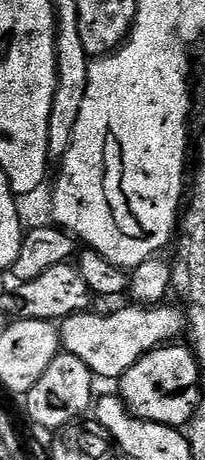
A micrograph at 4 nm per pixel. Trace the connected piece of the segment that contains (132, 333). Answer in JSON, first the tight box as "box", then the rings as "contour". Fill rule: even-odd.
{"box":[59,303,187,379],"contour":[[[162,303],[152,307],[133,307],[137,309],[121,309],[118,313],[93,313],[86,311],[65,318],[59,325],[59,336],[62,350],[87,363],[94,378],[113,377],[119,379],[143,355],[162,345],[176,342],[177,337],[186,332],[187,318],[184,308],[177,309],[170,303]]]}

